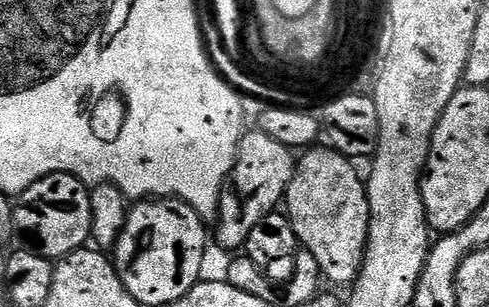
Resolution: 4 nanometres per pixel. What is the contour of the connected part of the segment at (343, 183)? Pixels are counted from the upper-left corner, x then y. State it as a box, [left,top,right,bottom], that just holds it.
[284,148,370,287]

